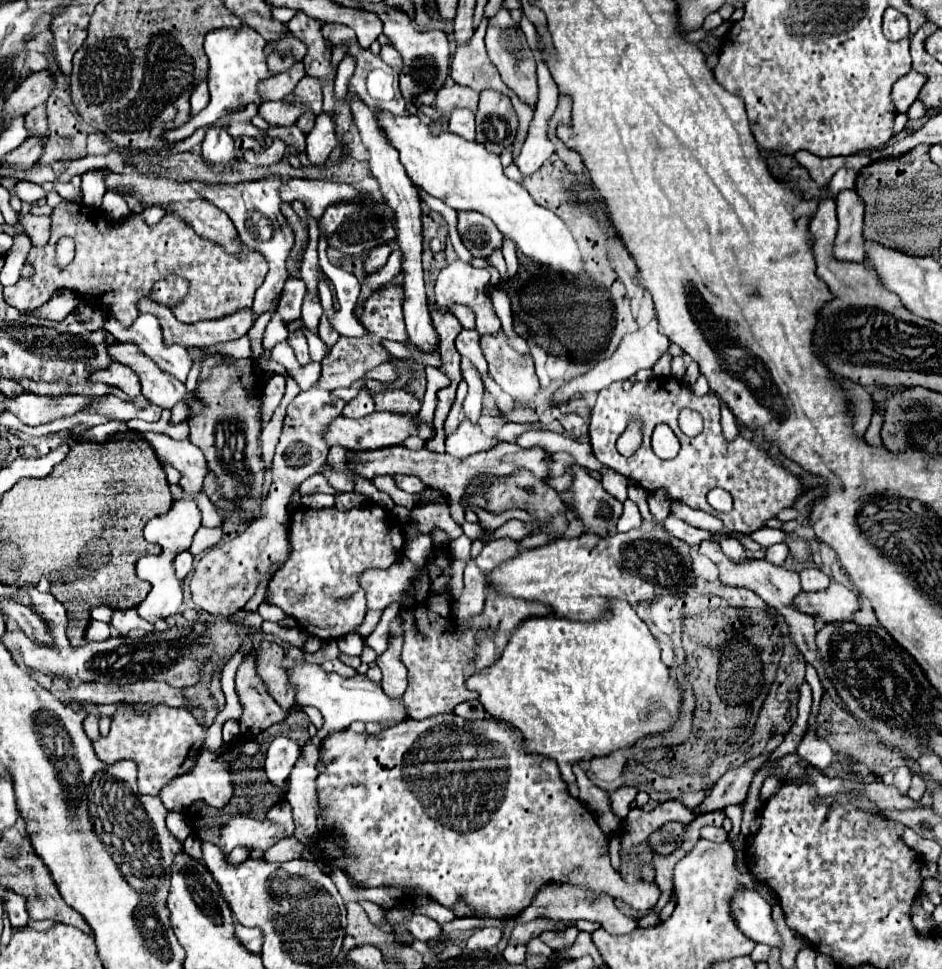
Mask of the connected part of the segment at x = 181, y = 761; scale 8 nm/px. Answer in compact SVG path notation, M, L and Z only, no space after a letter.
M155 706L149 712L119 708L111 722L107 738L93 742L95 754L107 764L121 758L135 760L139 766L139 792L157 796L159 790L177 774L189 772L195 766L203 740L203 726L193 718L189 710Z

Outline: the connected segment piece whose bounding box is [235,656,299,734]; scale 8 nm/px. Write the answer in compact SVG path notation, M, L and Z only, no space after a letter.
M247 656L245 662L239 666L237 670L237 694L239 700L245 708L243 716L241 716L241 732L243 734L259 734L261 730L269 728L271 724L283 722L293 710L297 710L299 706L295 704L291 710L289 708L281 708L265 690L263 682L259 680L259 676L255 674L255 660L253 656Z

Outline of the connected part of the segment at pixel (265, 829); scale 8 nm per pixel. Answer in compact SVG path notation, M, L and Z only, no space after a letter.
M233 816L219 828L219 846L225 856L229 856L231 850L237 846L265 852L269 846L281 840L281 836L283 832L269 820L261 822L255 818Z

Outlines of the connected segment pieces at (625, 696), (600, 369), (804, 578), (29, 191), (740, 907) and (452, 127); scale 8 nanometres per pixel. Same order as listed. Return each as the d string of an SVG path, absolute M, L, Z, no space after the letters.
M607 598L607 606L609 606L607 616L603 616L601 620L593 620L593 622L569 622L569 620L557 620L553 616L531 616L531 618L519 622L519 626L513 630L513 634L511 634L511 638L509 638L509 642L507 642L501 658L495 660L491 666L487 666L487 668L471 674L465 680L465 686L469 690L479 692L479 700L481 700L483 708L495 720L503 720L503 722L515 726L517 730L521 730L523 740L527 742L525 746L527 746L529 752L549 756L549 758L553 758L557 762L569 762L569 764L573 764L573 762L579 762L579 760L583 760L587 756L607 756L607 754L611 754L615 750L627 748L627 746L631 746L633 742L641 740L647 734L655 734L655 732L665 730L667 726L671 726L677 720L681 692L679 692L677 684L669 682L669 668L661 662L659 646L657 646L655 638L651 636L647 624L623 600Z
M653 318L645 328L639 328L637 332L627 334L627 336L621 340L619 348L613 352L613 356L601 360L595 368L591 368L591 370L585 372L583 376L579 376L579 378L575 378L575 380L571 380L571 382L567 382L553 398L555 398L557 402L567 402L567 400L571 400L577 392L589 392L589 390L599 392L599 390L603 390L605 386L609 386L611 382L615 382L615 380L631 378L631 376L633 376L637 370L641 370L641 368L653 368L653 364L667 352L667 348L669 348L669 338L663 336L663 334L659 334L659 330L657 330L657 320Z
M815 566L801 570L799 576L801 576L801 588L803 588L803 592L819 592L819 590L825 590L829 586L829 582L831 582L829 576L823 570L815 568Z
M19 181L17 184L18 189L15 194L23 202L37 203L47 195L47 192L40 184L28 181Z
M737 890L731 900L731 914L747 938L775 948L781 946L781 938L771 920L771 906L755 890Z
M455 110L449 120L449 132L455 132L457 136L465 140L475 140L476 123L473 112L469 110Z

